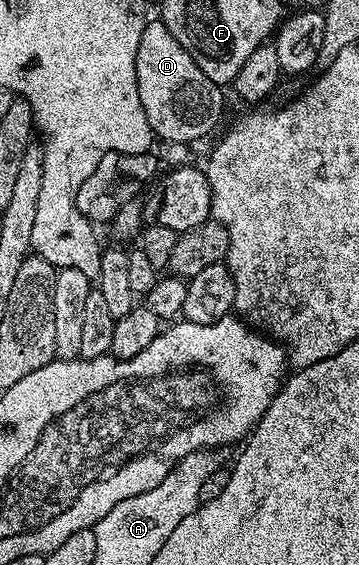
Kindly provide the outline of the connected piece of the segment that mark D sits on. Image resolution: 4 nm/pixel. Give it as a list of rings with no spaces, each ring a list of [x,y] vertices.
[[[160,20],[146,21],[139,52],[135,52],[135,80],[139,88],[139,104],[147,112],[154,135],[165,142],[193,142],[209,134],[217,126],[225,110],[225,94],[218,83],[212,82],[191,60],[191,52],[171,36]]]

